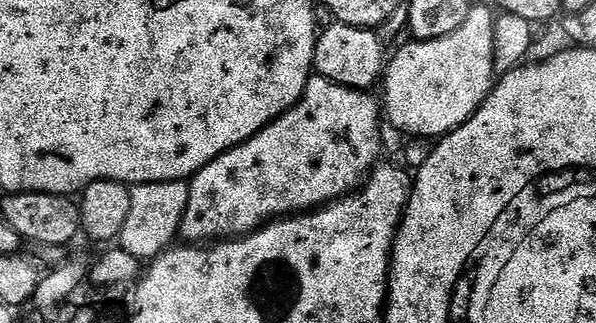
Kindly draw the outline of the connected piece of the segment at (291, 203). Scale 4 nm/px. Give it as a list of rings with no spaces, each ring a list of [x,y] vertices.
[[[318,74],[310,76],[307,86],[301,95],[301,100],[296,106],[284,112],[279,118],[275,118],[263,130],[256,132],[247,142],[227,150],[222,156],[215,158],[207,166],[203,166],[203,170],[199,170],[197,175],[188,181],[189,201],[187,202],[187,210],[183,214],[183,222],[179,233],[180,239],[185,242],[217,242],[222,238],[247,236],[259,228],[264,228],[266,224],[274,220],[279,220],[286,216],[296,216],[302,212],[312,212],[325,207],[327,204],[332,204],[334,200],[339,200],[342,196],[356,193],[369,173],[377,167],[382,159],[381,120],[383,124],[383,108],[378,101],[376,104],[369,96],[371,95],[368,91],[350,88],[347,85],[339,85],[327,77]]]

